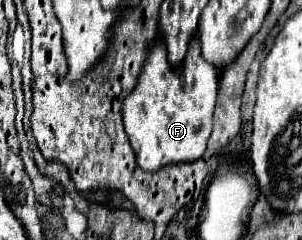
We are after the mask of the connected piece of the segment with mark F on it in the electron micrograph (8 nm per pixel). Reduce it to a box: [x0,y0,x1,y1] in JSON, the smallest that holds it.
[123,36,219,172]

